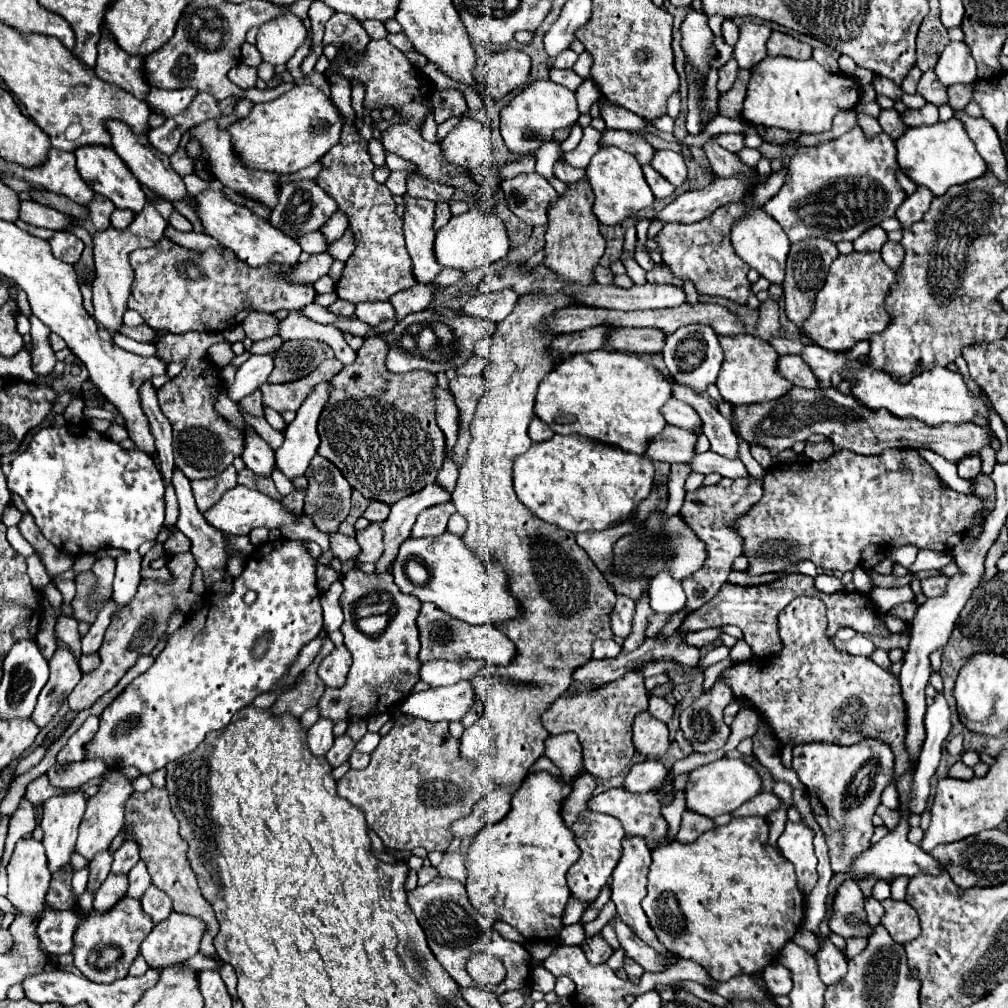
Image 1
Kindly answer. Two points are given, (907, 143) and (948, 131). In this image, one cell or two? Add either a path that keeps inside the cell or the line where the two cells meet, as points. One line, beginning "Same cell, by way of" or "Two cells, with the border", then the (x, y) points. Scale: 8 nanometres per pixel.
Same cell, by way of (927, 134)

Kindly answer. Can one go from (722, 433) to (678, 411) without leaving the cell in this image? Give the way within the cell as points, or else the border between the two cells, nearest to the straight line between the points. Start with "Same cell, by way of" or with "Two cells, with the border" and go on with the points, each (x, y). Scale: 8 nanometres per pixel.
Two cells, with the border (673, 395), (678, 400), (683, 400), (686, 404), (692, 406), (698, 412), (701, 423), (703, 423), (703, 428), (700, 431)

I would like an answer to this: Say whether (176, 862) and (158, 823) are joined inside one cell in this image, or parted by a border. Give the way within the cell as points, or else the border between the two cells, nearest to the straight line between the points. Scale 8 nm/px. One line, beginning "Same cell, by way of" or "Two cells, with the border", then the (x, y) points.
Same cell, by way of (158, 844)

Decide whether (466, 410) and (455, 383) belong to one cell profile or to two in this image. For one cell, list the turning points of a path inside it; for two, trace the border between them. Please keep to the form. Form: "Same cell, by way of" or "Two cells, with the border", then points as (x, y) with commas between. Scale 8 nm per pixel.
Same cell, by way of (462, 397)

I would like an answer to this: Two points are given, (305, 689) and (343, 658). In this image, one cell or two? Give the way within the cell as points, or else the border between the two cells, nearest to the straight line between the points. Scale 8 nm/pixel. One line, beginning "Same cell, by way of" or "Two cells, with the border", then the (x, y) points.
Two cells, with the border (328, 688), (324, 683), (321, 683), (320, 677), (317, 675), (317, 669), (320, 662), (335, 647)

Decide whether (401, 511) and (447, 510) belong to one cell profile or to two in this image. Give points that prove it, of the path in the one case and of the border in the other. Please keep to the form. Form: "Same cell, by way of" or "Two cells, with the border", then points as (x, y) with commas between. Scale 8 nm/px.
Two cells, with the border (410, 537), (413, 525), (416, 523), (416, 518), (420, 515), (420, 512), (423, 512), (426, 508), (434, 507), (436, 504), (452, 501)

